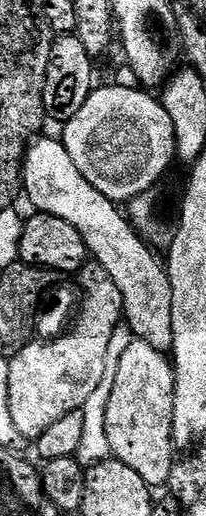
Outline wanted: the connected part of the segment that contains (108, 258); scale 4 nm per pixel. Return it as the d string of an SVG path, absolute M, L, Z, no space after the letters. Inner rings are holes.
M38 136L25 150L25 164L23 166L24 196L29 196L30 203L34 205L32 208L36 212L55 215L59 219L67 219L67 223L71 223L71 227L75 227L79 231L79 235L83 235L83 243L89 248L96 264L101 265L103 271L107 271L107 275L111 275L115 287L119 287L119 295L123 295L123 307L125 308L123 321L132 331L134 338L138 341L151 343L151 347L162 351L172 350L173 327L171 317L173 304L171 303L171 283L162 258L160 261L145 246L148 245L146 238L142 237L133 228L128 216L122 210L121 213L117 210L120 209L118 202L107 199L107 195L95 191L95 187L91 187L91 183L87 183L87 179L83 179L83 174L79 171L79 167L75 167L71 155L67 155L64 140L52 141L51 138L45 136Z

